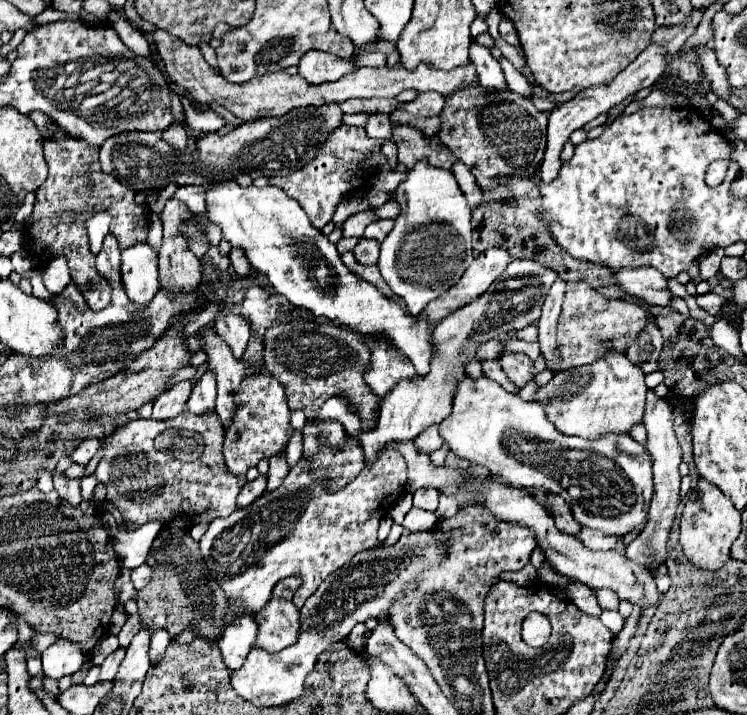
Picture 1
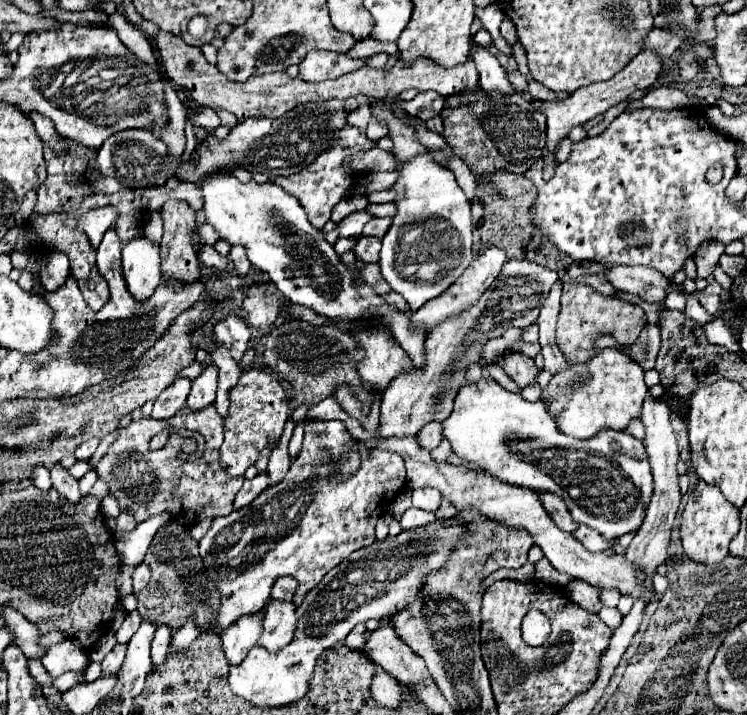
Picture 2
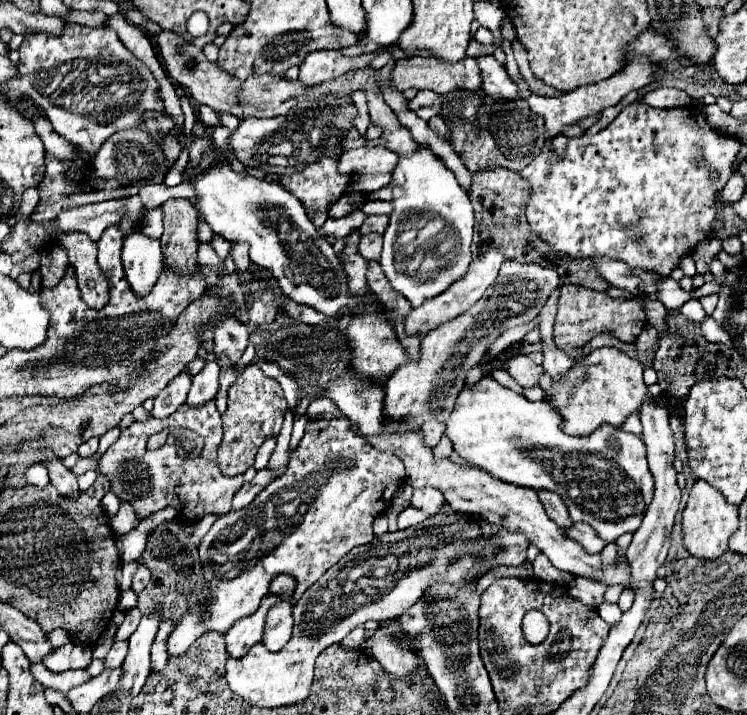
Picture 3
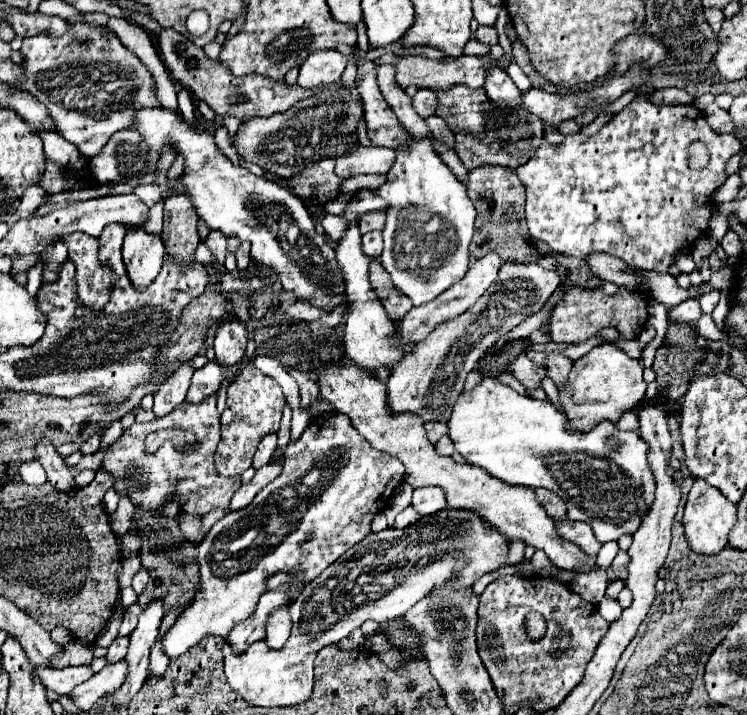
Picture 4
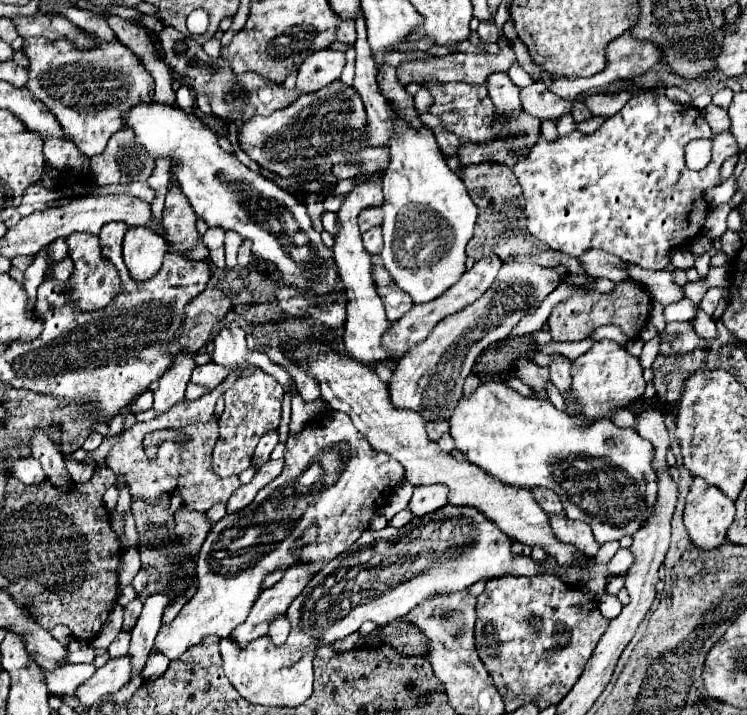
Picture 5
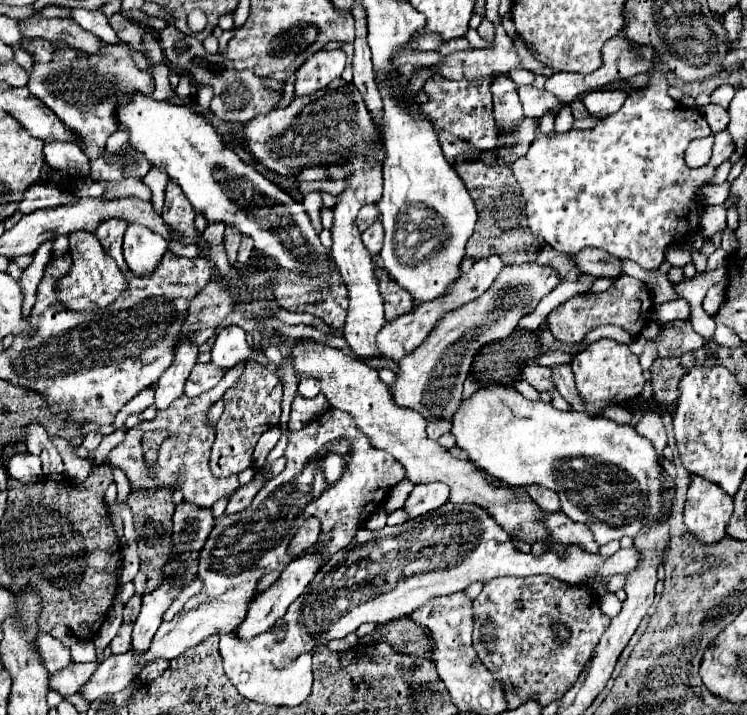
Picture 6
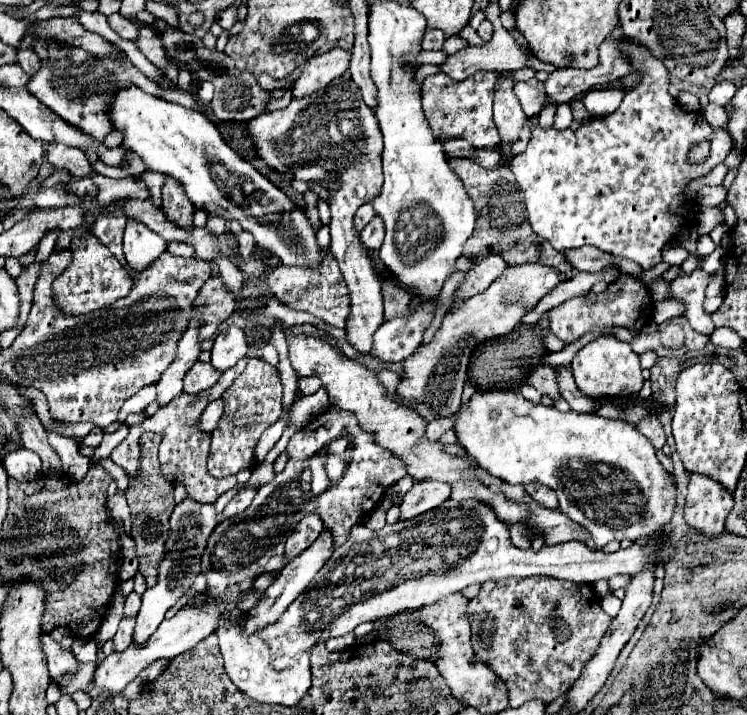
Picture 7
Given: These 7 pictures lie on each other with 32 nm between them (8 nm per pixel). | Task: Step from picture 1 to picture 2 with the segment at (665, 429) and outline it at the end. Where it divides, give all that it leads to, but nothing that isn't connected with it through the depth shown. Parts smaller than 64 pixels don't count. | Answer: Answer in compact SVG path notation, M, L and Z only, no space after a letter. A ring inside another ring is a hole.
M652 394L646 396L644 408L642 408L642 422L646 426L646 438L644 438L644 446L650 458L650 466L652 466L652 474L654 474L654 494L652 494L652 502L646 510L646 518L642 528L636 532L634 540L630 542L630 546L626 548L626 558L632 560L646 576L654 576L656 568L666 560L666 550L668 550L668 542L670 542L670 530L676 518L676 510L680 504L680 486L678 486L678 470L676 464L680 460L680 450L676 444L676 436L670 424L670 408L656 400Z

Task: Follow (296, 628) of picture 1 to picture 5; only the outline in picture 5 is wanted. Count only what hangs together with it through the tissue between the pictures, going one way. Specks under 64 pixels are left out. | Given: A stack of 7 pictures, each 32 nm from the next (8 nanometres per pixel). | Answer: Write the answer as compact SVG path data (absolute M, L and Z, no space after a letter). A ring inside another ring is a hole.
M278 614L274 616L274 620L270 622L270 628L268 628L268 636L272 640L274 646L282 646L286 642L290 634L290 622L286 618L286 614Z

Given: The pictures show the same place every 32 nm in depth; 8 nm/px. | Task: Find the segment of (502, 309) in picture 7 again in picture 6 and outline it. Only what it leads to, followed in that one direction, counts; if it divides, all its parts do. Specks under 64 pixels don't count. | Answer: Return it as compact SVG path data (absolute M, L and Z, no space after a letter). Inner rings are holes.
M506 264L482 296L444 316L420 346L398 362L400 368L396 372L396 382L392 384L392 400L402 408L420 412L426 420L450 420L452 412L460 406L462 384L470 374L478 350L490 342L508 338L518 326L518 320L530 314L558 282L560 276L554 268L538 264Z

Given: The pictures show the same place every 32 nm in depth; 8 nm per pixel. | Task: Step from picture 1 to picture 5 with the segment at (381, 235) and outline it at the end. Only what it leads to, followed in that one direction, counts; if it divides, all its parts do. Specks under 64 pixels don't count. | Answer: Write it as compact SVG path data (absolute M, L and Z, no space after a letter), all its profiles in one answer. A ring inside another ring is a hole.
M368 208L368 210L360 212L360 216L358 216L360 232L366 232L366 230L370 230L374 226L382 226L382 220L384 220L384 214L378 208Z

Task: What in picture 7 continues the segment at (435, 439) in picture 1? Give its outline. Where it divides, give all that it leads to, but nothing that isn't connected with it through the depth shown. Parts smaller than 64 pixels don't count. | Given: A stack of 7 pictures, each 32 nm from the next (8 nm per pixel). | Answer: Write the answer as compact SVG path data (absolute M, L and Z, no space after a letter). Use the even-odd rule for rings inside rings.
M452 418L432 420L432 422L428 422L428 426L426 426L426 436L428 436L430 440L438 440L446 430L450 430L450 428L452 428L452 424L454 424L454 420L452 420Z

